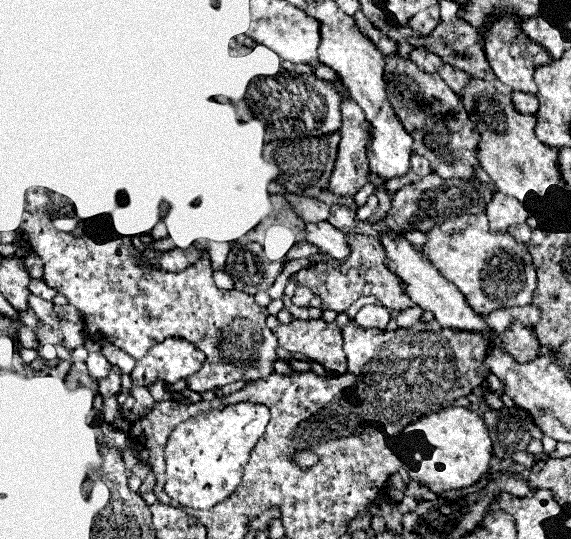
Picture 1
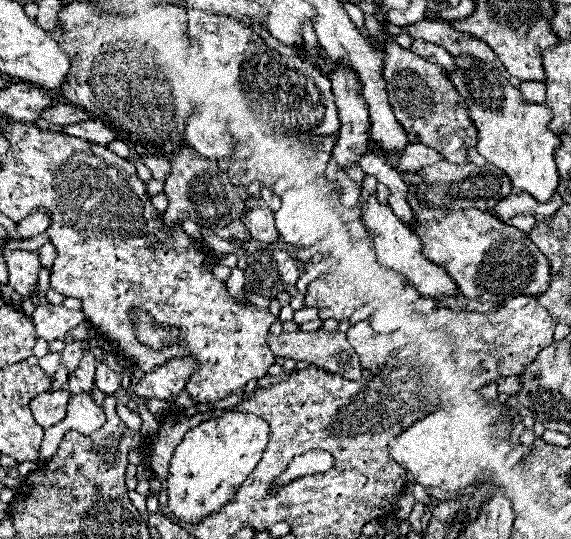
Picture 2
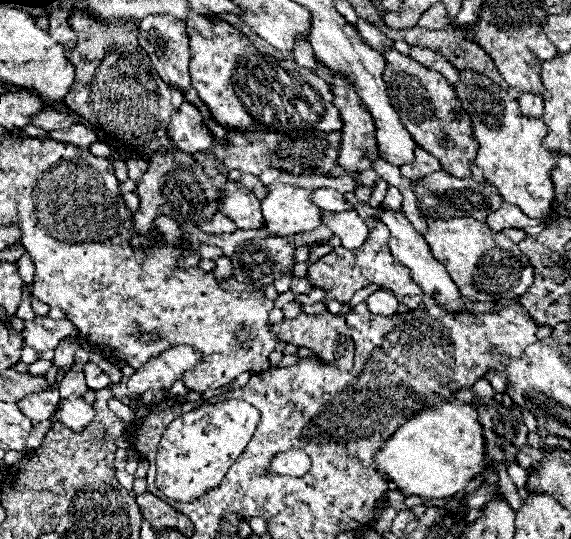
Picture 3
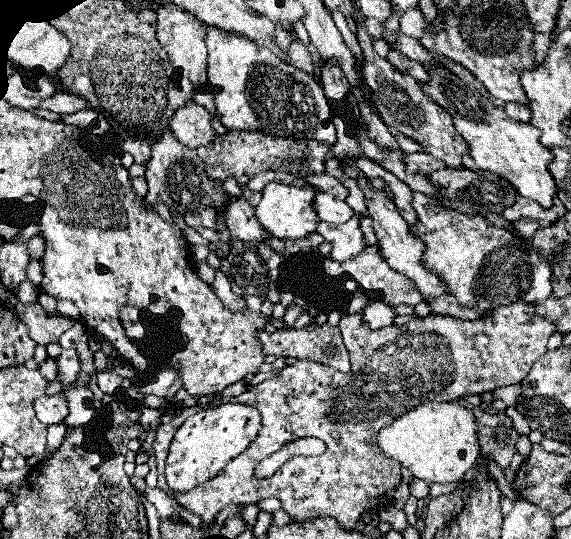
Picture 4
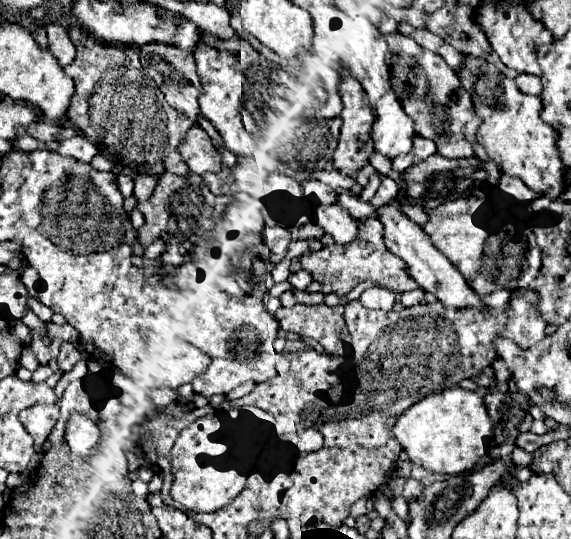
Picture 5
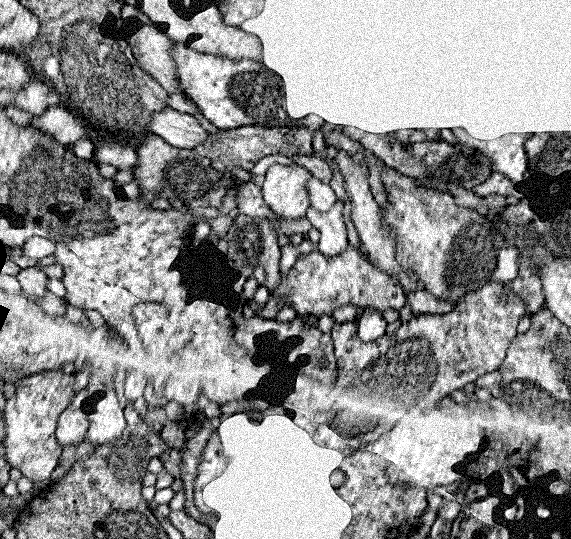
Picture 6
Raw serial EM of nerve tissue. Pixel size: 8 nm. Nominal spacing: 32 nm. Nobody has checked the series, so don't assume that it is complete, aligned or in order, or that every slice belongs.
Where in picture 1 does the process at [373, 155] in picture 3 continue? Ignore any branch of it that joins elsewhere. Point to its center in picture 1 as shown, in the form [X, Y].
[350, 175]

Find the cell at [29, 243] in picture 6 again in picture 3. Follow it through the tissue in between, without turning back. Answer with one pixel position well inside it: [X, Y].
[0, 240]

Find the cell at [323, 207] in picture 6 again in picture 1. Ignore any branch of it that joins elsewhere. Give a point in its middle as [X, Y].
[312, 210]

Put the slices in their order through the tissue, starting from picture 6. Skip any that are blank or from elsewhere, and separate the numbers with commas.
6, 4, 2, 3, 5, 1

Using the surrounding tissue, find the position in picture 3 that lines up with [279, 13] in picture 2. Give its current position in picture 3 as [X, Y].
[269, 15]

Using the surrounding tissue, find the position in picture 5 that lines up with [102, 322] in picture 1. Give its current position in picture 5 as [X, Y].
[99, 340]

